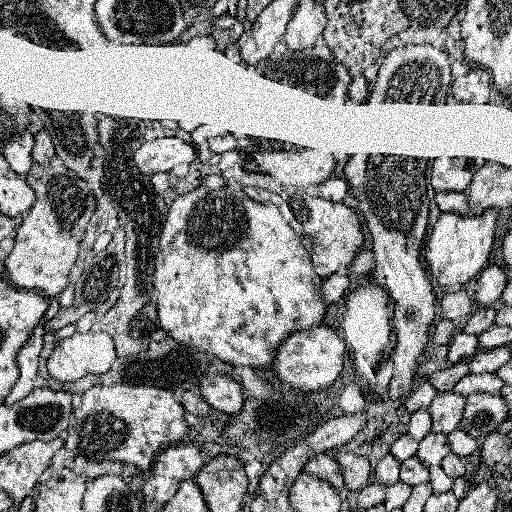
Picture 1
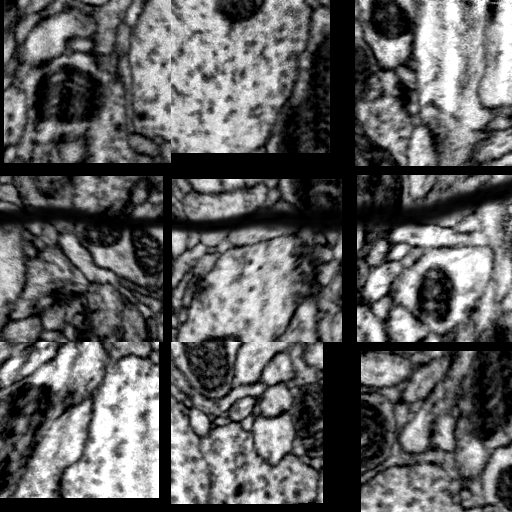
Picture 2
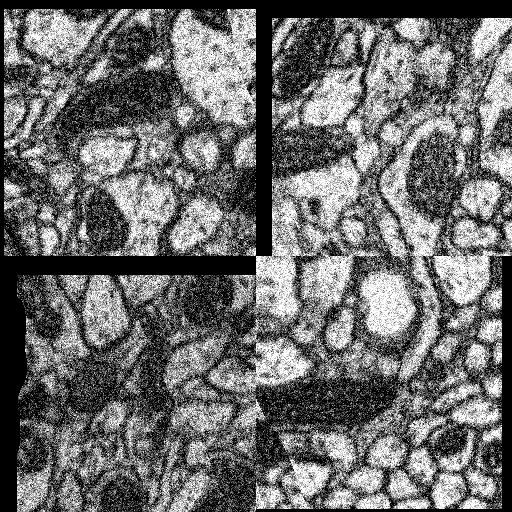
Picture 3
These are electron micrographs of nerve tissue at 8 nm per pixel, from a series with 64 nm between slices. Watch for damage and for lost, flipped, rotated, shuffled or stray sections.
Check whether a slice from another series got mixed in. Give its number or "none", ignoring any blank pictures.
2

